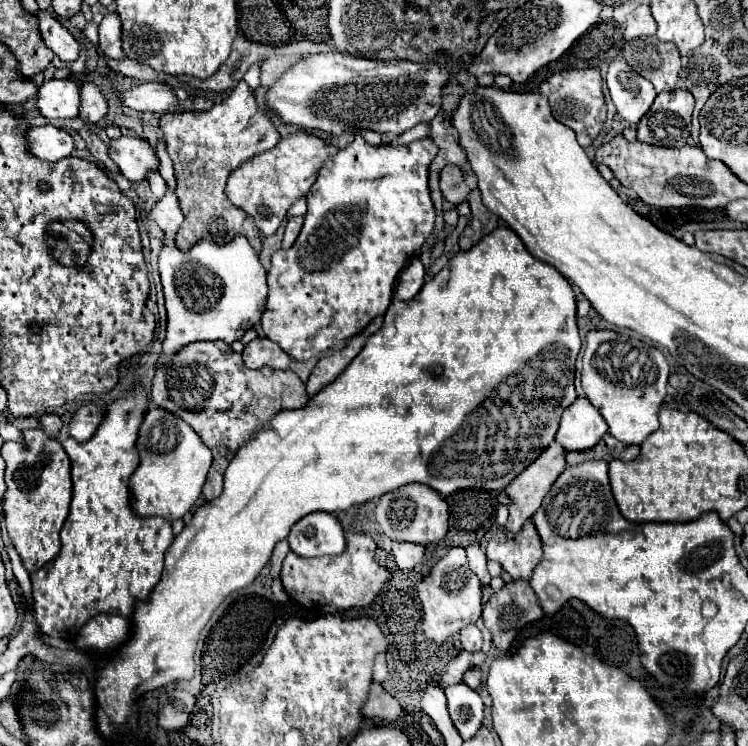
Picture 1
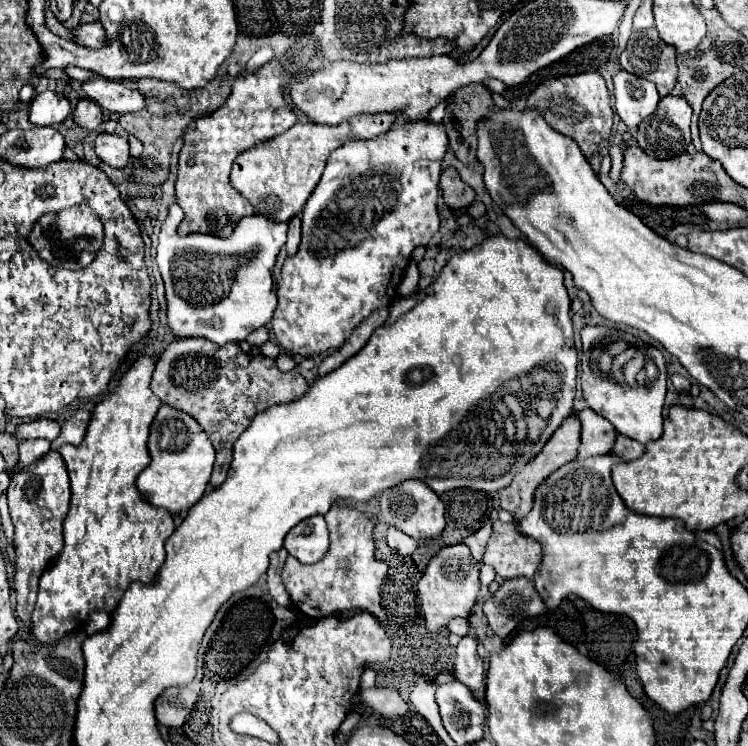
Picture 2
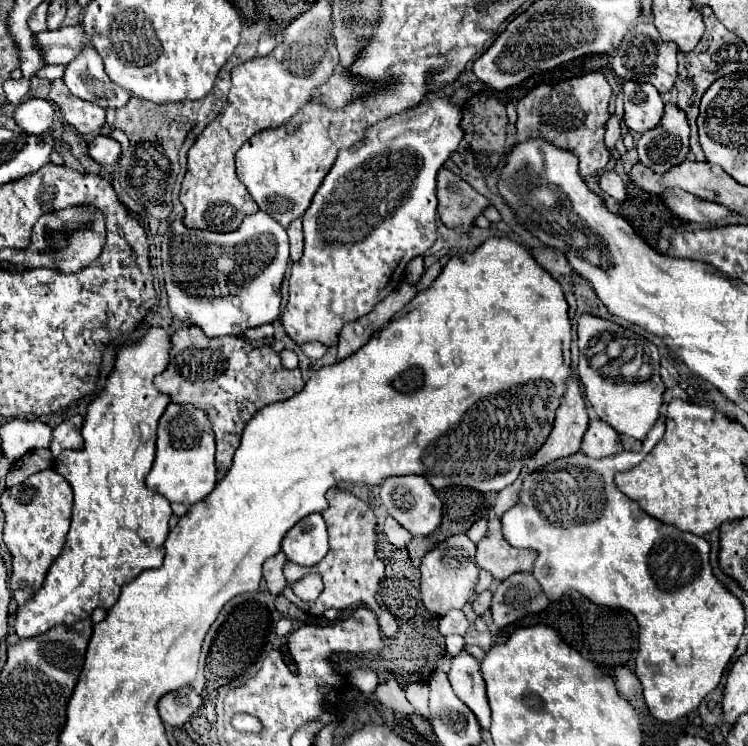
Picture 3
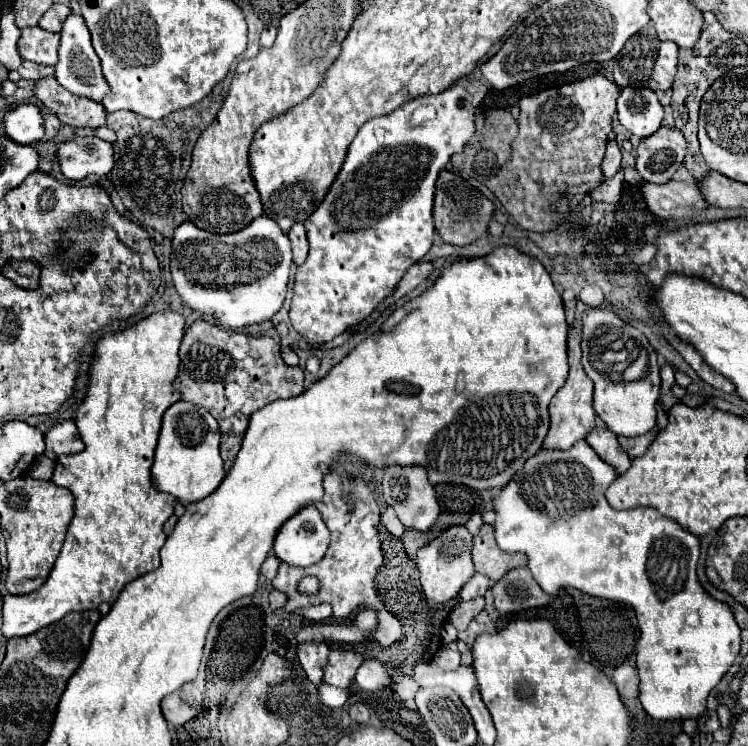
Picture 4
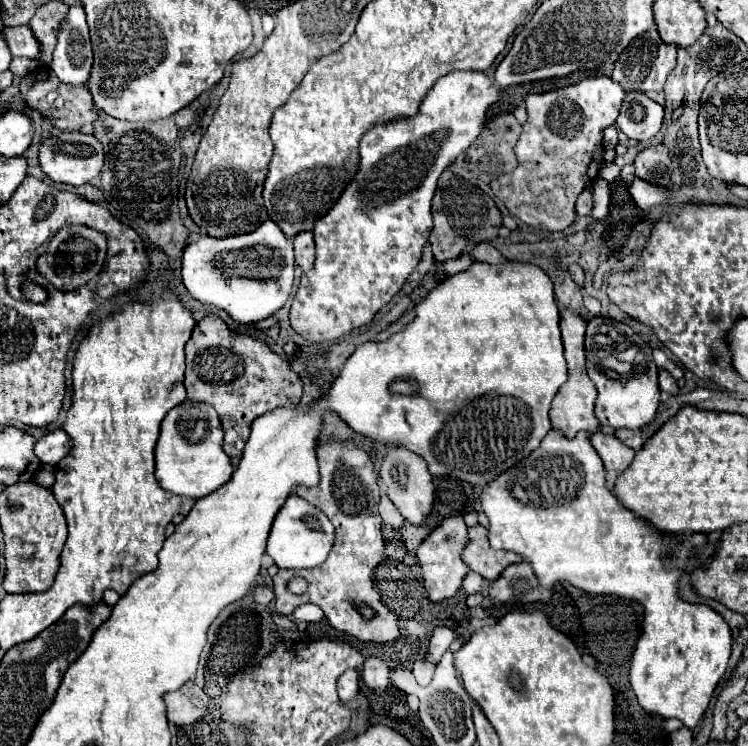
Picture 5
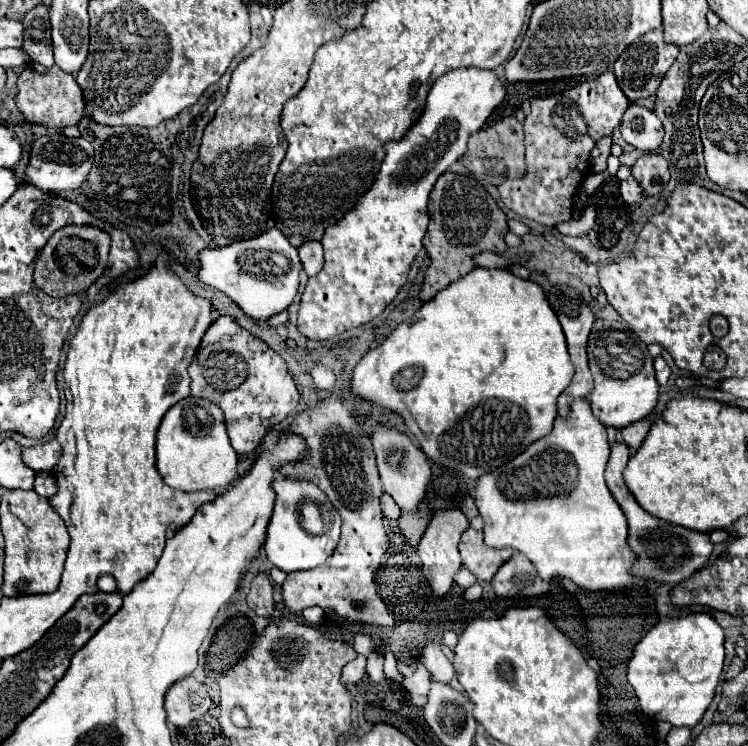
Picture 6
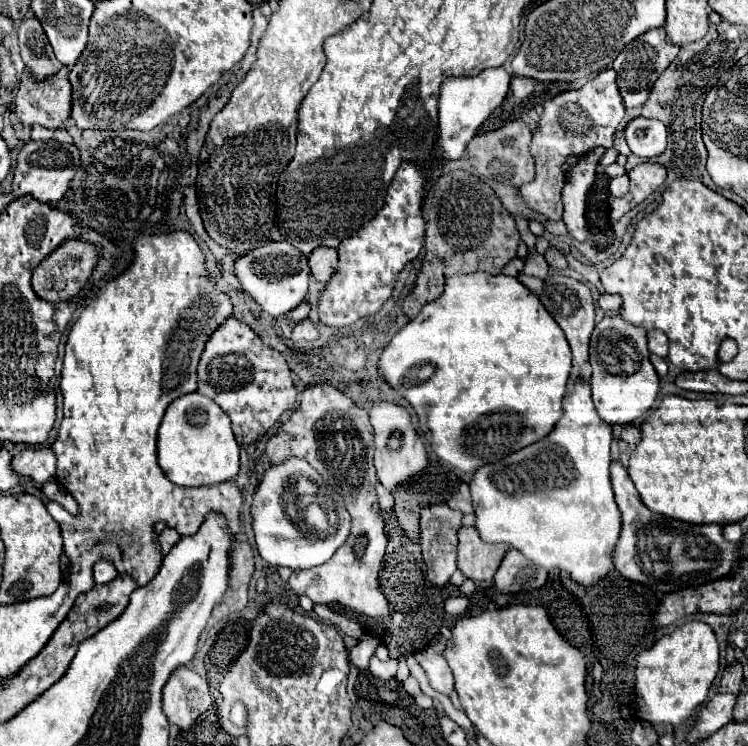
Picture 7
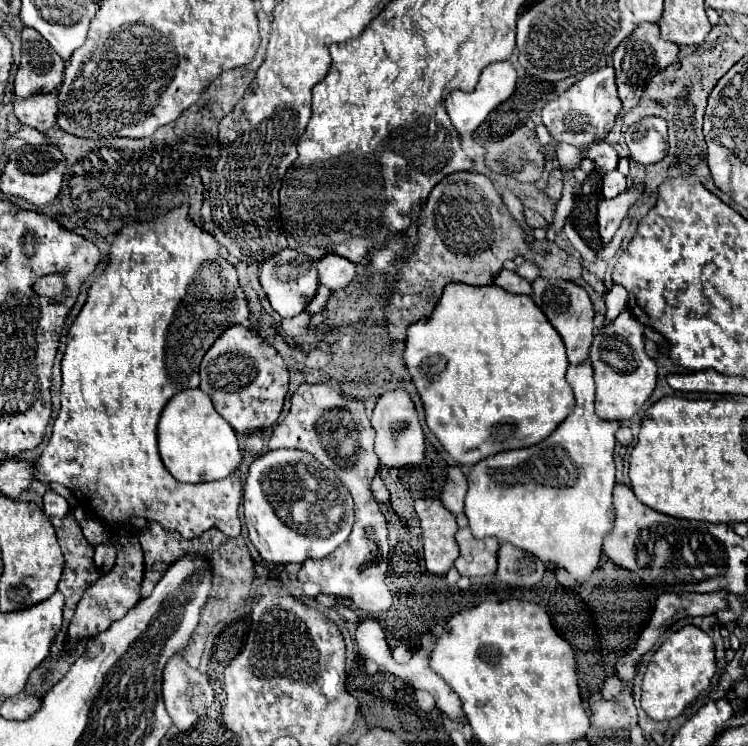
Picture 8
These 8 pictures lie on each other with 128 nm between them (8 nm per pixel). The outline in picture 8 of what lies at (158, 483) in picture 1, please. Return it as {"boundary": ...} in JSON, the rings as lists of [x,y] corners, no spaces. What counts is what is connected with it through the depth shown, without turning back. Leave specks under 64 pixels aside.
{"boundary":[[[182,390],[162,410],[157,427],[158,450],[166,470],[178,482],[212,482],[228,478],[242,460],[236,432],[214,410],[210,398],[202,390]]]}

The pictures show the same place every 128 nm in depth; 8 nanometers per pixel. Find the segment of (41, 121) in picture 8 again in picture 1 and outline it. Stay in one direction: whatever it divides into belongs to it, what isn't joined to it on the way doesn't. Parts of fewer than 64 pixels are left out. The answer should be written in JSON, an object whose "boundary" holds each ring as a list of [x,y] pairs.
{"boundary":[[[84,82],[80,94],[82,94],[80,118],[84,122],[90,122],[90,124],[100,122],[108,112],[108,98],[102,92],[102,88],[98,84],[94,84],[94,82]]]}

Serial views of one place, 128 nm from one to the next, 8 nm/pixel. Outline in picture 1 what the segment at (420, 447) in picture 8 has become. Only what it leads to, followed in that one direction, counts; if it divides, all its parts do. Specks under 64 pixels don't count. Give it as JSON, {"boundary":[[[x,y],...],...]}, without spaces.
{"boundary":[[[408,484],[380,496],[374,514],[382,534],[386,534],[390,540],[408,540],[426,546],[444,540],[448,532],[448,504],[436,490],[424,484]]]}

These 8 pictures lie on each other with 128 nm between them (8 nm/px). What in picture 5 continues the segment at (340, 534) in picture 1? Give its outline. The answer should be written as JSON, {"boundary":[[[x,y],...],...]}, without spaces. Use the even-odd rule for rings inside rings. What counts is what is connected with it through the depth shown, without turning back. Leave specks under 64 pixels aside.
{"boundary":[[[290,494],[272,524],[266,552],[272,556],[272,560],[276,562],[278,568],[300,570],[300,568],[320,566],[326,560],[332,544],[334,544],[334,526],[330,524],[330,520],[310,502],[302,500],[296,494]],[[308,520],[316,520],[316,524],[312,524],[312,528],[308,528]]]}

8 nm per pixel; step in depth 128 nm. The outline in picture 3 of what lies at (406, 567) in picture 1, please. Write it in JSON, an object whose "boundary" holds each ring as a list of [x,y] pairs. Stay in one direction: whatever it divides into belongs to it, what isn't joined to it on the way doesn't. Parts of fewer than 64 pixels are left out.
{"boundary":[[[392,516],[386,518],[384,534],[388,536],[388,540],[390,540],[396,548],[406,548],[406,544],[412,540],[412,534],[408,534]]]}

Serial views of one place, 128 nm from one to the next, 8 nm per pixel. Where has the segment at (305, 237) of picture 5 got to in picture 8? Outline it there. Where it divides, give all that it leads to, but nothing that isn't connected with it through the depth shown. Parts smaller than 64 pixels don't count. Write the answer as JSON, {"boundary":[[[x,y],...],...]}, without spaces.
{"boundary":[[[328,254],[316,260],[316,270],[318,270],[318,280],[330,290],[348,286],[356,276],[356,264],[336,254]]]}

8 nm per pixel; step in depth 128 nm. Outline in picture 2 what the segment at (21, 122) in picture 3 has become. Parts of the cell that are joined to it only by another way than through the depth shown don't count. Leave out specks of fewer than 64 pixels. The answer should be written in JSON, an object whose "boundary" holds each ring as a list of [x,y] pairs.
{"boundary":[[[54,90],[36,94],[30,106],[30,122],[36,126],[60,126],[70,114],[72,114],[70,98]]]}

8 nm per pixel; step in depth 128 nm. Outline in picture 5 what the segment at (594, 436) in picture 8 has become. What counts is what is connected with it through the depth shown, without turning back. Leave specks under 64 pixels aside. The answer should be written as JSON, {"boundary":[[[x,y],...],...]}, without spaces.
{"boundary":[[[550,430],[528,458],[484,486],[482,510],[490,520],[488,538],[492,548],[524,556],[544,588],[566,580],[588,594],[612,594],[644,606],[642,634],[630,664],[632,690],[646,712],[662,718],[678,718],[684,726],[696,730],[732,654],[732,632],[726,620],[710,606],[692,604],[678,596],[678,582],[684,574],[680,564],[688,562],[690,552],[702,544],[702,536],[660,532],[650,520],[634,516],[632,510],[620,506],[606,486],[606,470],[590,444],[588,432],[580,432],[568,440],[558,430]]]}

